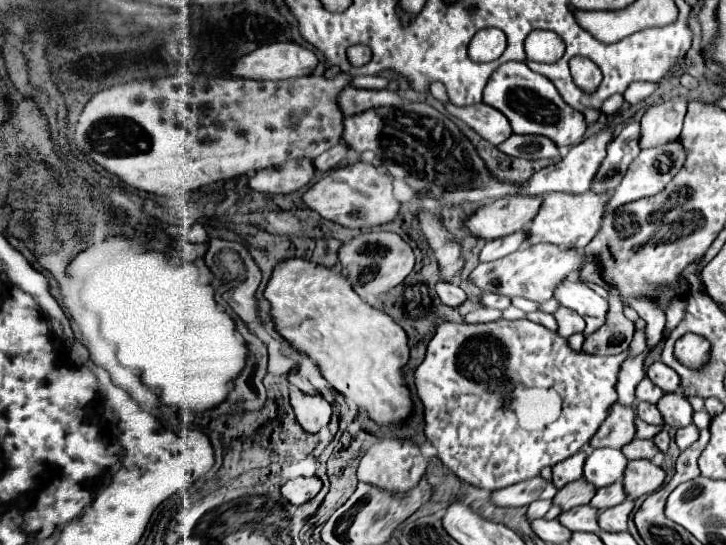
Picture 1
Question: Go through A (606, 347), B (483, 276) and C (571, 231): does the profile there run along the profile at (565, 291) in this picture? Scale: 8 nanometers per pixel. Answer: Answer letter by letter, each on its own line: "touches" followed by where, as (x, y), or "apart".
A: touches (602, 323)
B: touches (561, 281)
C: apart

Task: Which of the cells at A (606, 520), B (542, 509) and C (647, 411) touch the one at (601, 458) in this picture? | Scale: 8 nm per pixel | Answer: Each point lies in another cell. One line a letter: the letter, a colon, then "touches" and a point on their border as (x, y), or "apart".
A: apart
B: apart
C: apart

